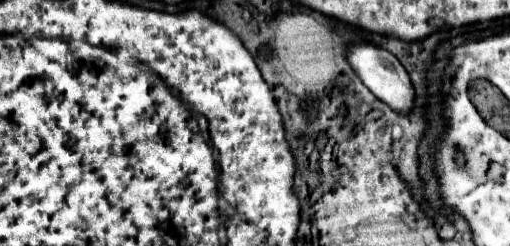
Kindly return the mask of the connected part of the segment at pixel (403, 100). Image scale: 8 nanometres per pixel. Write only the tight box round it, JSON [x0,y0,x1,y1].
[348,43,416,115]

